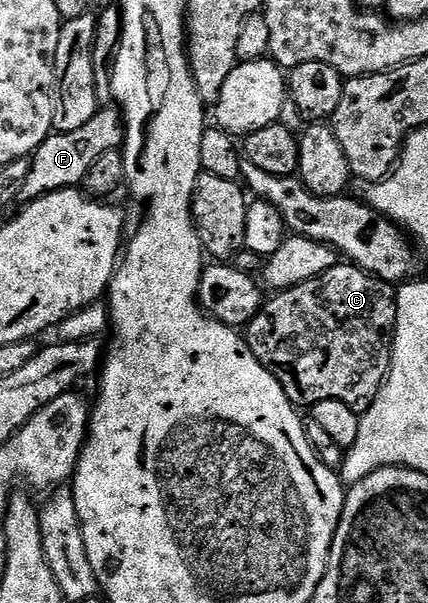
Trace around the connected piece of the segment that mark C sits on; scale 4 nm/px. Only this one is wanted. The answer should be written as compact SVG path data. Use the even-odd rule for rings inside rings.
M350 264L334 266L329 268L329 272L317 276L313 280L278 291L271 296L275 298L268 297L263 303L263 309L245 327L247 346L253 352L253 356L257 356L260 364L281 384L285 396L289 396L289 400L296 408L310 408L321 404L321 400L341 400L341 404L349 404L349 408L360 412L365 411L373 404L373 400L379 394L379 389L387 381L387 371L391 369L391 344L395 337L395 321L397 320L396 293L396 287L392 283L374 278L372 274L365 273L359 266Z

